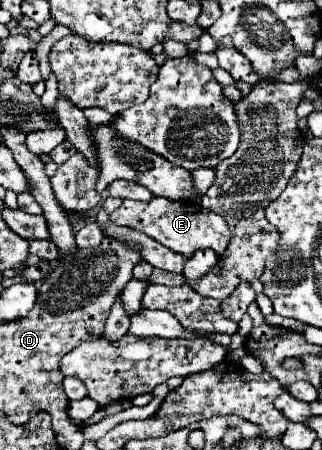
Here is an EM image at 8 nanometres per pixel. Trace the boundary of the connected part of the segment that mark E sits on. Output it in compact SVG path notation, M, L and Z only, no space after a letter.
M152 198L150 202L140 200L124 200L122 206L110 214L110 220L118 226L128 226L148 234L150 238L158 240L166 248L184 254L190 258L198 248L212 248L216 254L224 252L230 240L230 232L222 216L202 210L198 204L184 204L166 198Z

